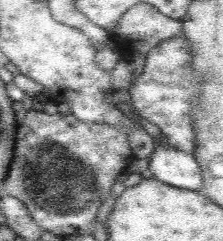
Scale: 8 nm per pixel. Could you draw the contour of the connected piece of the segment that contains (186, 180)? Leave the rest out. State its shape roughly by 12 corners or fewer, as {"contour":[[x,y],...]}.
{"contour":[[156,147],[145,174],[185,190],[200,190],[194,154]]}

